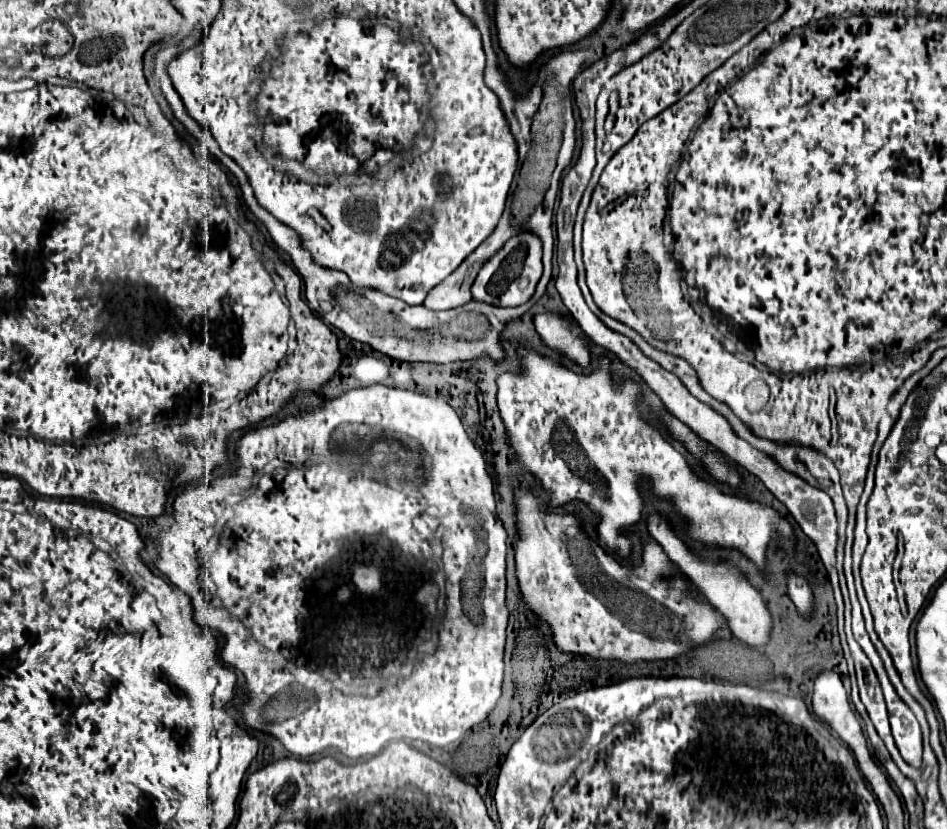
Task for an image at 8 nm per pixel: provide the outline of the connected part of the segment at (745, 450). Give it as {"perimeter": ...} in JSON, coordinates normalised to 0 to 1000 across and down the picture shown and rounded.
{"perimeter":[[[742,493],[742,503],[740,503],[740,513],[744,513],[744,517],[736,517],[734,522],[740,525],[744,522],[744,532],[749,532],[751,537],[755,537],[759,544],[763,544],[766,549],[770,549],[774,556],[778,556],[782,563],[787,563],[791,571],[799,573],[808,587],[833,614],[833,619],[839,624],[839,628],[846,633],[848,643],[863,657],[863,665],[867,669],[867,677],[875,691],[875,701],[884,703],[884,686],[882,686],[882,660],[884,660],[884,626],[880,619],[880,604],[875,604],[873,595],[867,595],[867,590],[846,580],[846,575],[842,575],[839,571],[829,568],[816,551],[808,549],[806,544],[793,539],[787,530],[782,530],[770,513],[770,508],[755,493]]]}

